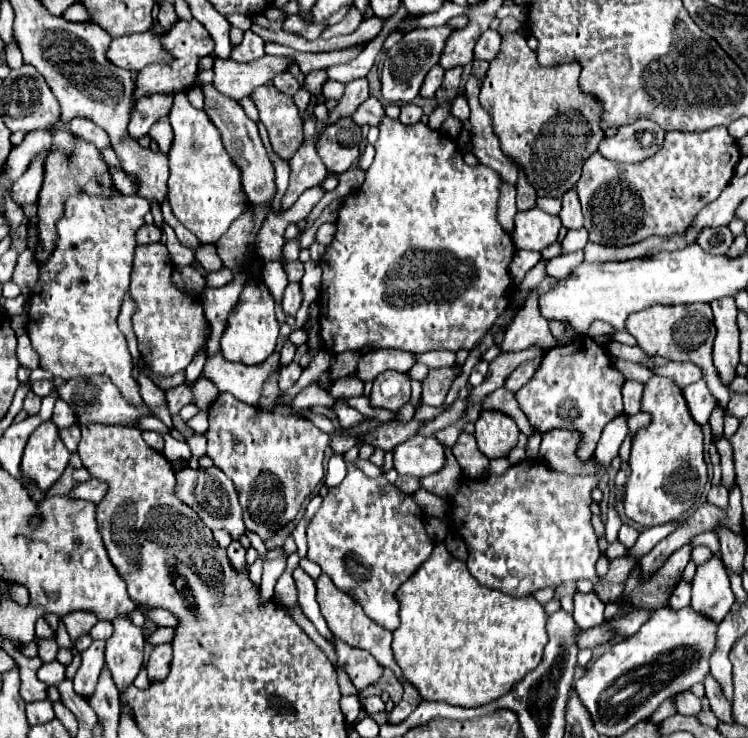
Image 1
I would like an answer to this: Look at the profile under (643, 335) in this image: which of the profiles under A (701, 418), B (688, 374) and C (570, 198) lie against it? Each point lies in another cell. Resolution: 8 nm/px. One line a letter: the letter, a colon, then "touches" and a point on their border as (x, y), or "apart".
A: touches (710, 390)
B: touches (690, 363)
C: apart

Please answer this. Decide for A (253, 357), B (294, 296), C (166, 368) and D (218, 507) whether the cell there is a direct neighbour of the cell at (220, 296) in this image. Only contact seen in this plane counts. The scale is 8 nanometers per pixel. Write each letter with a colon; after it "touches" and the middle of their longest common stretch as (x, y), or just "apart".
A: touches (230, 312)
B: apart
C: touches (206, 319)
D: apart

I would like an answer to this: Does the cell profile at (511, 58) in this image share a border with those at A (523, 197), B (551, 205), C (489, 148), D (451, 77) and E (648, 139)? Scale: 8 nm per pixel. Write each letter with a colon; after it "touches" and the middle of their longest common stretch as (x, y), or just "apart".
A: touches (528, 180)
B: touches (549, 196)
C: touches (493, 127)
D: apart
E: touches (600, 142)

